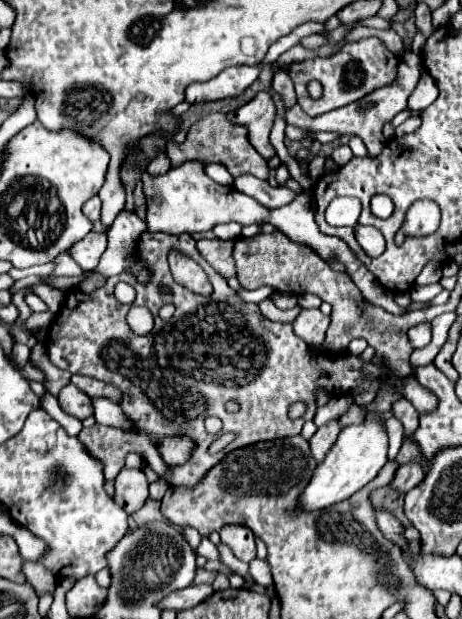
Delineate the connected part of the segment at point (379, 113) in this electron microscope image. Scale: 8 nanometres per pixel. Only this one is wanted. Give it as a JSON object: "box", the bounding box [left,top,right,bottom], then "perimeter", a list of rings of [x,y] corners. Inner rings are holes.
{"box":[285,51,421,157],"perimeter":[[[412,51],[405,54],[405,57],[401,59],[399,63],[399,69],[397,69],[397,81],[393,81],[391,85],[385,85],[383,89],[375,89],[373,93],[369,93],[367,97],[355,101],[355,103],[349,103],[347,107],[343,109],[337,109],[337,111],[331,111],[331,113],[325,113],[325,115],[319,115],[319,117],[309,117],[305,115],[299,105],[293,105],[291,109],[285,111],[285,119],[287,123],[293,123],[301,129],[311,129],[311,131],[335,131],[339,133],[341,137],[343,135],[357,135],[365,141],[367,145],[367,151],[369,151],[369,157],[375,157],[379,155],[379,151],[385,147],[387,139],[383,137],[381,133],[381,127],[385,121],[391,121],[399,111],[403,111],[407,107],[407,97],[411,95],[411,91],[415,89],[419,77],[421,77],[421,65],[420,56]]]}

